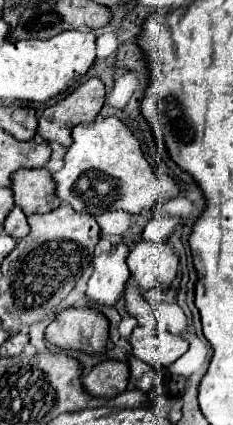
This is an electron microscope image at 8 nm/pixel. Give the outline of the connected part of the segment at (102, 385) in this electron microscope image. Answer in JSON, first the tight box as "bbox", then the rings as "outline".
{"bbox":[83,360,129,398],"outline":[[[105,360],[83,378],[83,386],[89,394],[101,398],[119,396],[129,382],[129,364],[119,360]]]}

